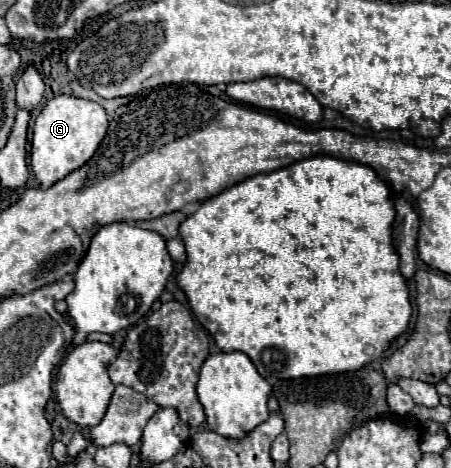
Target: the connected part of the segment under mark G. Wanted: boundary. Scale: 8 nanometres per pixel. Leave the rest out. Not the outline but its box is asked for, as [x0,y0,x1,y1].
[30,95,108,189]

